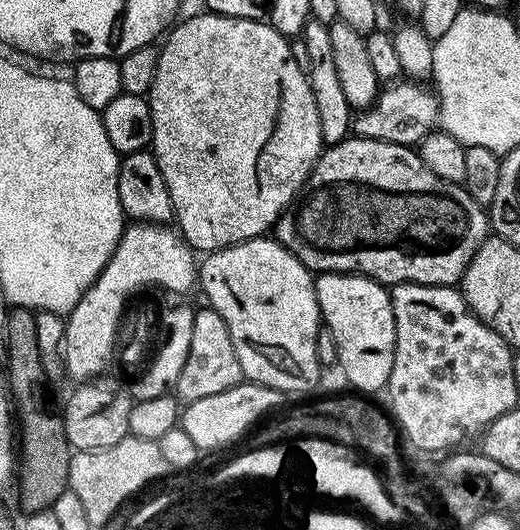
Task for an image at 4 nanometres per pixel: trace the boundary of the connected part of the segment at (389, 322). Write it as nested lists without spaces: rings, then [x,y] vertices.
[[[370,280],[360,281],[359,302],[342,302],[343,290],[339,286],[322,287],[319,309],[325,330],[331,333],[339,349],[339,362],[347,378],[359,392],[382,391],[391,375],[391,360],[395,352],[395,324],[393,303],[388,287]]]

